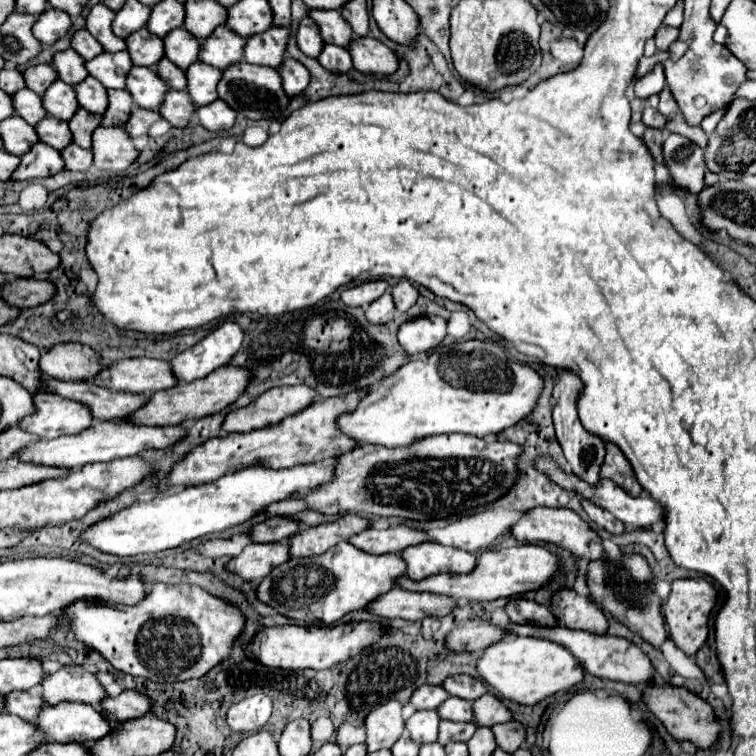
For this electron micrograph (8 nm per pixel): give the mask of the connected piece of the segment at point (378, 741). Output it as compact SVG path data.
M389 700L369 712L369 716L365 718L365 730L367 730L365 744L369 752L391 748L391 744L395 744L395 740L401 738L405 730L401 708L403 704L399 704L397 700Z

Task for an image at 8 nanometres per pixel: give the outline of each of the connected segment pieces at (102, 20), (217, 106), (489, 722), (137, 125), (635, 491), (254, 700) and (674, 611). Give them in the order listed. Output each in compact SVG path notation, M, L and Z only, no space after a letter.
M97 4L91 8L87 16L87 30L103 44L105 52L121 52L125 50L125 40L111 32L111 22L115 12L109 10L105 4Z
M215 100L209 106L197 108L197 116L199 116L201 124L211 132L229 130L237 118L237 114L231 108L227 108L227 104L223 100Z
M485 694L479 700L475 700L473 710L477 726L495 726L499 722L509 722L513 718L509 708L493 694Z
M133 106L133 112L131 112L131 118L129 122L125 124L125 130L131 138L139 138L139 136L147 136L147 130L153 122L161 120L159 112L157 110L145 110L145 108L139 108L139 106Z
M607 442L607 456L605 456L605 462L601 468L601 478L613 480L619 488L629 492L631 496L639 496L645 492L643 488L639 488L633 468L627 462L627 458L623 456L623 452L617 448L617 444L611 444L611 442Z
M255 694L251 698L245 698L237 704L233 704L227 712L227 724L235 732L259 732L267 720L271 718L273 702L265 694Z
M685 578L685 580L675 580L669 600L663 606L665 620L669 624L669 634L671 640L685 652L685 654L695 654L707 640L709 636L709 616L711 610L717 604L717 590L715 586L705 580L705 578Z

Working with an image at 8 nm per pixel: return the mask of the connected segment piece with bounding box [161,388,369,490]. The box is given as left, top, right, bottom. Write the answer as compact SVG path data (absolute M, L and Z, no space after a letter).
M357 388L355 392L349 392L347 396L339 398L327 398L323 402L315 402L303 412L285 418L279 424L273 424L271 428L247 432L247 434L229 434L221 438L211 438L205 444L193 448L169 474L169 478L161 484L161 490L167 490L171 486L183 486L187 482L191 484L207 484L213 482L229 472L237 472L245 466L263 464L271 468L291 468L295 464L307 464L307 462L331 462L339 458L343 452L351 452L359 446L359 442L345 432L339 432L337 418L343 412L353 412L363 396L367 396L369 388Z

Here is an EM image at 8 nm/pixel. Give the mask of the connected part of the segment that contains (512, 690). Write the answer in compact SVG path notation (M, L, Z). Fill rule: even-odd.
M505 638L499 644L489 646L477 664L479 676L505 700L519 704L537 704L547 696L553 696L561 690L569 690L583 682L585 670L579 660L561 644L555 644L545 638Z

